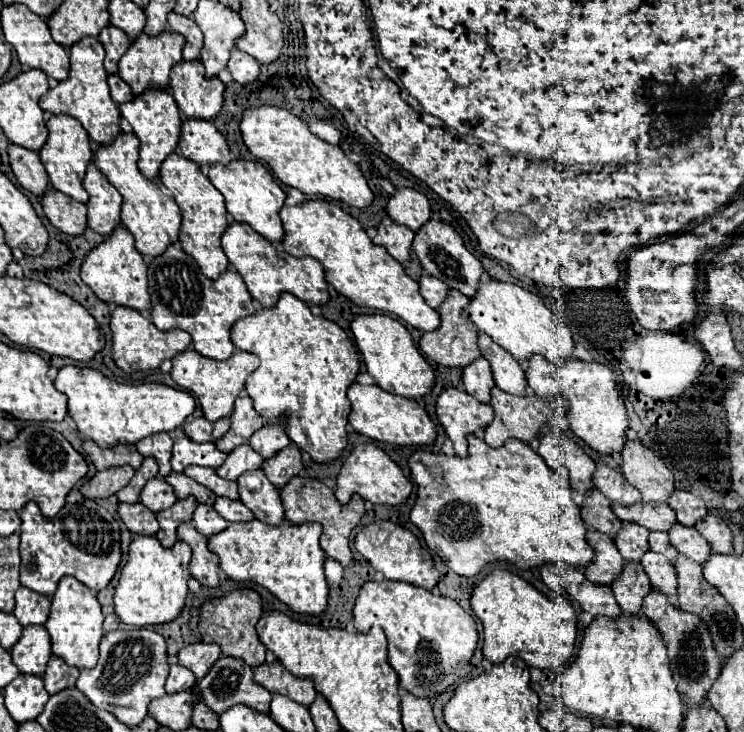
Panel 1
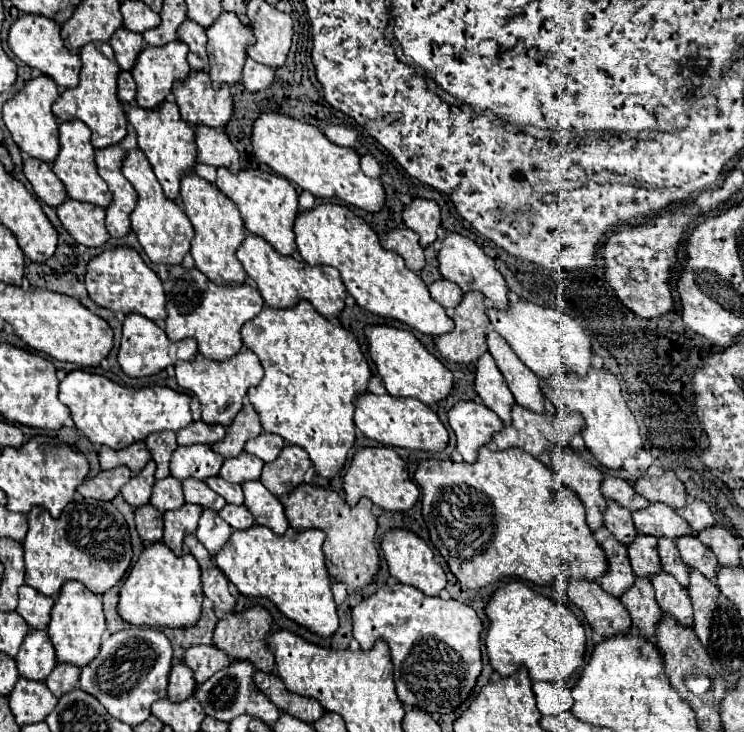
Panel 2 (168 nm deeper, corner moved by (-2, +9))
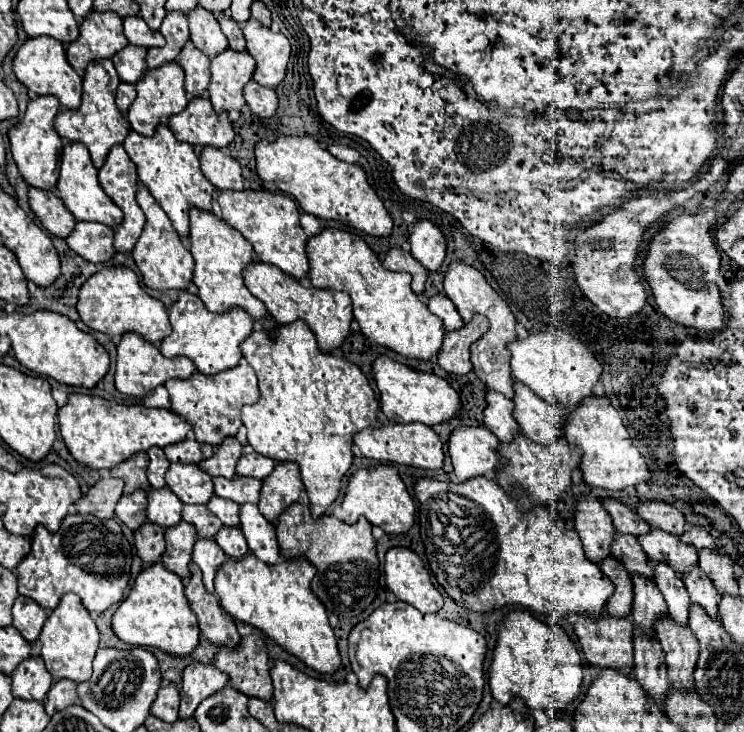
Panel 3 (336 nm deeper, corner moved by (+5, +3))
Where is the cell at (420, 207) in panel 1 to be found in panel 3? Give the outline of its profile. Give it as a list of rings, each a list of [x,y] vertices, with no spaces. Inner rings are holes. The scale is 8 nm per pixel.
[[[427,219],[417,221],[409,231],[411,255],[429,271],[437,271],[445,259],[445,237]]]

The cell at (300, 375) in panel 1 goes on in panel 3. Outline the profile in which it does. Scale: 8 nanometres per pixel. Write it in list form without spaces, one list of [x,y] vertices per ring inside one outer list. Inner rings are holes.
[[[297,319],[289,325],[277,325],[271,333],[263,329],[253,331],[241,343],[241,353],[255,369],[261,391],[259,401],[253,405],[245,405],[241,413],[243,425],[247,427],[249,445],[257,453],[271,457],[273,461],[295,461],[299,465],[301,479],[311,501],[311,513],[313,517],[319,517],[337,499],[341,479],[351,467],[353,435],[359,429],[379,425],[375,417],[379,401],[361,369],[337,353],[321,351],[313,331],[305,325],[303,319]]]

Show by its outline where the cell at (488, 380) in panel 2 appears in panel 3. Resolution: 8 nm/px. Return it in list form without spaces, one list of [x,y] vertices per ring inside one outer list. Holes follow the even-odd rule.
[[[487,389],[487,409],[483,409],[483,423],[499,437],[499,441],[511,441],[519,431],[517,421],[513,419],[513,401],[501,393],[495,393],[495,389]]]

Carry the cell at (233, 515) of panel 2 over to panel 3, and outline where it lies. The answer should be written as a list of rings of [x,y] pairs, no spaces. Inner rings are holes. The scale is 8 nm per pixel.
[[[223,525],[219,529],[219,533],[215,535],[215,541],[219,543],[219,547],[229,555],[229,557],[241,557],[245,555],[249,549],[247,549],[247,541],[243,537],[243,531],[239,525],[235,527],[227,527]]]

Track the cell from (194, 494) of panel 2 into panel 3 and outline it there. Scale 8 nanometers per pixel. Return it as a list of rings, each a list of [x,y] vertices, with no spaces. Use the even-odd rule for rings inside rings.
[[[183,505],[183,521],[193,523],[197,527],[199,537],[215,537],[215,533],[221,529],[219,517],[215,517],[205,505]]]

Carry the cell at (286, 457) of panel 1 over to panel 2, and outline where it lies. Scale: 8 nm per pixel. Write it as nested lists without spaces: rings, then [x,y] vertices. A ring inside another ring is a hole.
[[[286,445],[280,457],[272,463],[264,465],[260,483],[276,497],[282,497],[302,485],[302,477],[312,465],[306,451],[294,445]]]

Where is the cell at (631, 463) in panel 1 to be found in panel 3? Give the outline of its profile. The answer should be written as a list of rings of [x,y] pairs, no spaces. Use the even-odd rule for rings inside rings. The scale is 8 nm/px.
[[[641,501],[635,511],[643,521],[647,521],[651,527],[659,527],[663,531],[669,531],[673,535],[681,535],[685,531],[685,517],[683,513],[663,501]]]

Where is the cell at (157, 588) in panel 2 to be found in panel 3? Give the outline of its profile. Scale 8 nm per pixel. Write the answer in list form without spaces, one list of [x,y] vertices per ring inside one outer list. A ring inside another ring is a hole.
[[[161,563],[149,565],[137,575],[129,595],[115,611],[111,625],[123,643],[137,647],[159,647],[171,655],[189,655],[199,643],[199,627],[195,613],[191,613],[191,605],[187,605],[183,581]]]

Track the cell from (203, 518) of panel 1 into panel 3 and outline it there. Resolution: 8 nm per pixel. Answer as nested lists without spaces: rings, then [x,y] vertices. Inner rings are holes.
[[[197,537],[195,549],[193,549],[193,561],[199,565],[203,573],[203,583],[207,591],[213,591],[213,579],[215,571],[221,563],[225,563],[227,555],[219,549],[217,541],[207,541],[207,537]]]

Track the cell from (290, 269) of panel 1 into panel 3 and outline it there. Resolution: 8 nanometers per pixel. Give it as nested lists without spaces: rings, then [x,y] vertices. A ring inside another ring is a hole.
[[[251,261],[251,265],[247,269],[243,269],[243,279],[247,281],[249,291],[265,303],[267,313],[279,325],[287,325],[297,319],[303,319],[315,333],[321,349],[333,351],[335,347],[341,347],[341,343],[349,335],[349,325],[353,319],[353,313],[351,313],[351,299],[345,291],[317,289],[313,285],[305,287],[299,279],[293,279],[291,275],[283,273],[279,267],[265,265],[263,261]]]

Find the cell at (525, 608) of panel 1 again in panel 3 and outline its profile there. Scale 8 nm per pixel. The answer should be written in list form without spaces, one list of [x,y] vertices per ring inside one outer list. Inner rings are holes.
[[[513,609],[503,617],[487,671],[491,693],[501,705],[507,705],[519,695],[525,699],[527,707],[545,709],[549,715],[557,715],[579,695],[581,671],[579,649],[561,627],[535,619],[527,609]]]

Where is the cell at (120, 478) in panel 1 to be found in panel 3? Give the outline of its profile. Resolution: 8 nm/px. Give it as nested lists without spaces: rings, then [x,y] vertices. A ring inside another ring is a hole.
[[[113,477],[99,479],[89,491],[75,503],[77,513],[91,513],[99,519],[111,519],[115,503],[123,495],[123,481]]]

